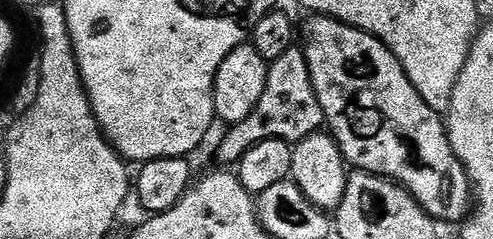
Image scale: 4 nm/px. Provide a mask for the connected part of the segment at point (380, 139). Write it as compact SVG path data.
M323 16L309 17L309 22L302 26L302 49L306 56L306 64L310 68L310 76L314 84L314 92L318 96L318 104L322 104L322 112L324 113L324 126L327 133L340 146L340 151L344 157L344 161L348 163L353 171L364 170L368 174L377 174L383 178L388 178L392 182L396 182L403 190L409 190L414 196L414 200L418 200L418 204L424 211L433 218L437 223L456 222L463 223L464 219L469 217L470 211L474 205L474 195L472 193L472 183L468 180L468 170L458 160L458 156L454 152L454 148L448 139L448 127L445 119L441 117L437 111L430 108L430 104L426 104L426 100L422 100L422 96L418 96L418 88L414 88L414 84L410 84L410 80L406 76L406 72L402 68L402 64L398 64L398 60L386 48L386 44L382 44L382 40L378 40L374 36L370 36L366 32L362 32L358 28L348 26L344 22L339 22L333 18Z

